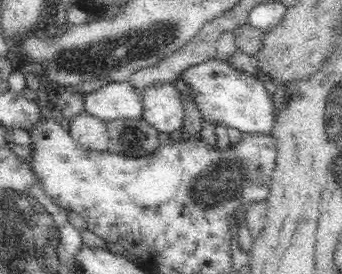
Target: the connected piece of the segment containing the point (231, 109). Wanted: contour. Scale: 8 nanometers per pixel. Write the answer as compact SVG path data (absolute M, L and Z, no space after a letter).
M210 58L188 66L178 74L177 83L188 90L188 98L194 104L204 122L237 128L241 133L261 132L270 134L276 114L273 101L257 76L233 68L226 60Z

